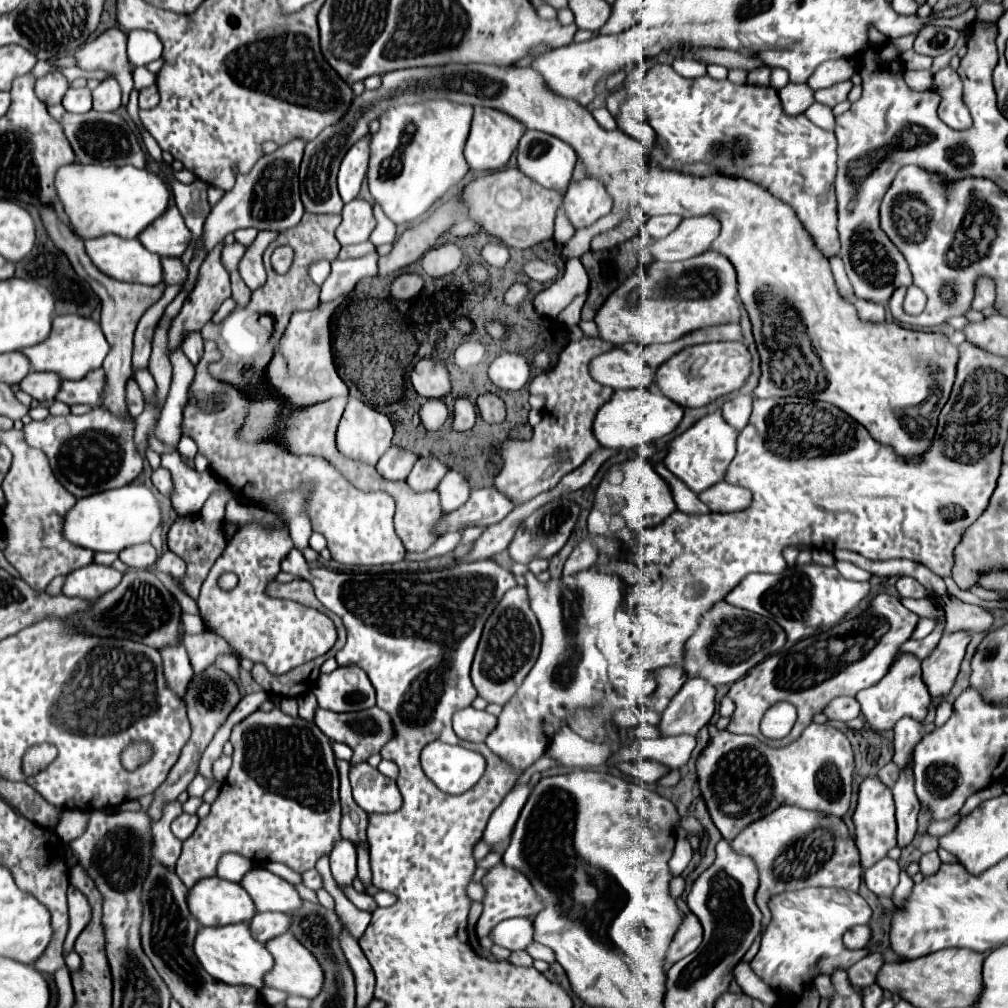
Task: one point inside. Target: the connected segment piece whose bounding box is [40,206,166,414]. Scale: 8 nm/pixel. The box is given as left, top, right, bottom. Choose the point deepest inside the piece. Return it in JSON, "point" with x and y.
{"point":[123,304]}

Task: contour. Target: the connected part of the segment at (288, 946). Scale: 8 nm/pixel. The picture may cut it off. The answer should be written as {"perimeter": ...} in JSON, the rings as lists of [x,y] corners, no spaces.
{"perimeter":[[[290,932],[280,934],[278,938],[272,938],[270,942],[266,942],[266,950],[270,950],[274,958],[274,966],[270,972],[266,972],[264,986],[270,986],[294,996],[304,996],[304,998],[314,998],[322,990],[322,982],[324,982],[322,968],[318,966],[316,958]]]}

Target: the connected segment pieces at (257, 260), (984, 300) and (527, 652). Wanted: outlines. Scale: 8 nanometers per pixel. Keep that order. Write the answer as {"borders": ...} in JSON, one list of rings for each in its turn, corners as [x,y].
{"borders":[[[[264,230],[258,232],[256,240],[248,246],[242,262],[240,262],[240,276],[246,282],[246,286],[250,290],[260,288],[266,282],[266,270],[262,264],[262,252],[266,250],[266,246],[276,238],[278,234],[274,234],[272,230]]],[[[978,278],[978,282],[974,284],[974,300],[972,300],[972,308],[974,310],[984,310],[984,308],[990,308],[994,304],[994,298],[996,298],[996,286],[994,286],[994,280],[992,278]]],[[[516,586],[510,592],[506,592],[506,596],[496,606],[494,614],[488,618],[472,662],[472,684],[476,686],[478,696],[486,702],[502,706],[514,696],[514,692],[534,666],[542,640],[538,620],[528,604],[528,592],[524,588],[518,588],[522,586]]]]}

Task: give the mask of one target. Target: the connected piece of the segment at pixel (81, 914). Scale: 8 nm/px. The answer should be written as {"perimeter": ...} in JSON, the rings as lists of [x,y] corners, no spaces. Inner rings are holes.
{"perimeter":[[[74,886],[68,888],[68,908],[70,908],[70,930],[66,936],[64,956],[74,948],[74,942],[82,932],[82,928],[86,928],[86,922],[90,922],[90,904],[86,902],[86,896]]]}

